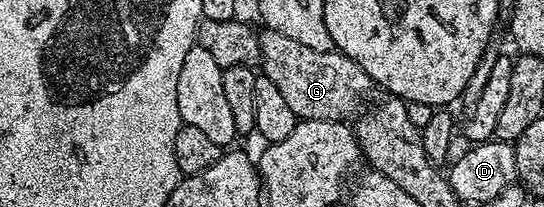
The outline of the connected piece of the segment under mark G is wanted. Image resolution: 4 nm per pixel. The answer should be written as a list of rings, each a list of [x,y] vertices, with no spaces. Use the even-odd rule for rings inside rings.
[[[262,28],[259,36],[261,39],[260,72],[267,79],[271,79],[275,87],[279,87],[283,100],[302,121],[345,121],[349,116],[352,118],[362,108],[361,100],[368,95],[369,88],[374,88],[374,81],[363,71],[363,67],[359,67],[359,63],[355,63],[343,53],[311,51],[311,47],[303,47],[303,43],[295,43],[295,39],[287,39],[285,35],[279,35],[274,29]]]

